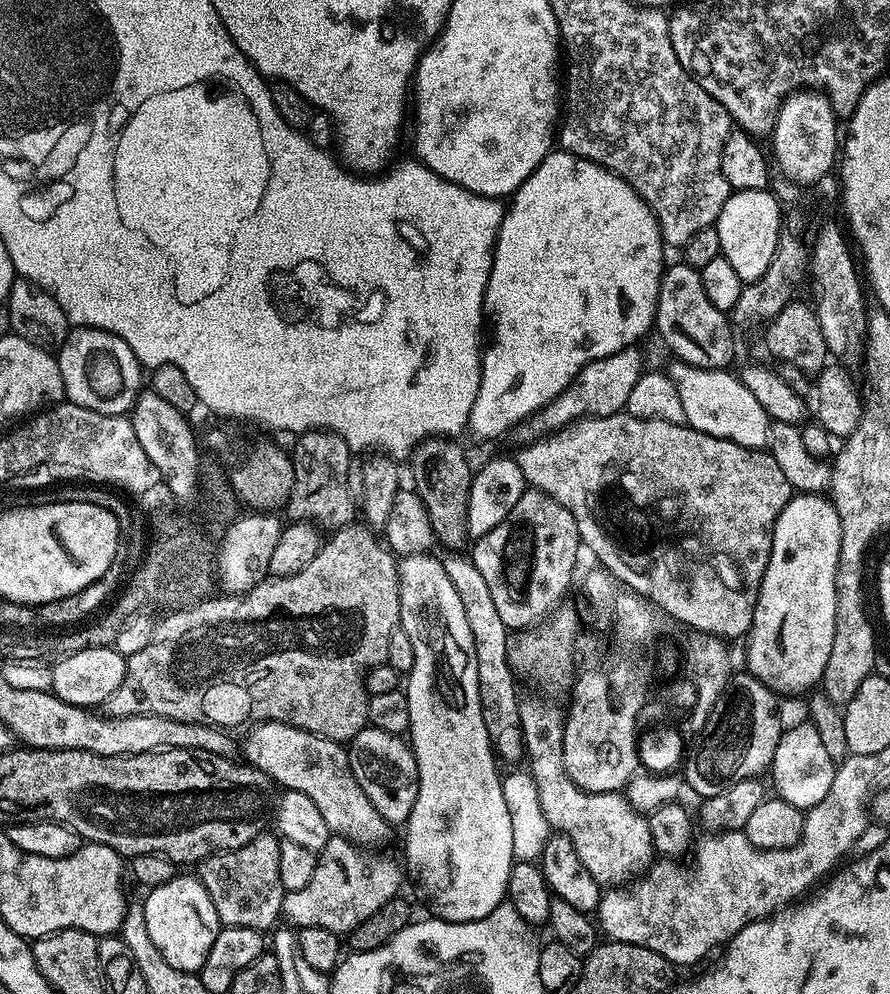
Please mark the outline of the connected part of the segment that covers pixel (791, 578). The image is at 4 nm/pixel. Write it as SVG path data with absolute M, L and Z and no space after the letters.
M796 494L778 514L778 522L772 531L772 549L770 550L770 562L766 566L766 574L762 578L761 588L758 590L757 605L754 606L753 624L746 635L748 642L748 668L747 671L757 680L772 689L777 694L792 696L795 692L804 692L821 683L826 670L826 661L830 658L830 646L834 646L834 630L836 629L836 571L838 570L838 558L842 546L842 522L838 518L838 510L832 505L831 499L824 494Z

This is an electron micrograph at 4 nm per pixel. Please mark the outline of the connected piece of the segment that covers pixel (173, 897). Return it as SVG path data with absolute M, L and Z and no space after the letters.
M178 874L170 882L151 889L145 896L148 897L142 900L142 907L150 942L158 946L162 958L166 958L166 962L170 962L174 970L199 973L202 962L206 962L206 954L210 954L210 946L214 946L214 938L218 938L222 927L218 910L214 910L214 902L210 902L210 894L206 894L195 875Z

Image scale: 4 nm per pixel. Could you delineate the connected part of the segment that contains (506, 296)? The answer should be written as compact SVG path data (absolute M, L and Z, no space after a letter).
M563 150L549 152L548 157L525 178L522 186L512 193L510 203L496 239L496 248L492 252L492 269L484 295L484 315L489 325L496 324L496 329L492 332L492 341L489 344L487 341L483 349L482 363L478 368L480 388L476 391L474 406L466 418L467 431L472 431L480 440L496 440L503 432L505 435L521 420L532 416L537 409L549 404L562 390L566 390L566 386L570 386L573 378L590 362L618 354L623 348L631 348L640 342L636 340L642 339L648 331L651 333L656 322L660 279L664 277L666 267L664 237L660 235L660 223L656 221L650 206L618 174L593 160Z

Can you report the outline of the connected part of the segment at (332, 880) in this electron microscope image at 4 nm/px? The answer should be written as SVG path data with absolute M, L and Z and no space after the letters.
M329 835L326 846L319 850L310 882L302 886L302 890L284 893L280 907L283 919L296 930L306 926L322 926L322 930L337 934L352 932L362 922L366 922L374 910L397 899L400 868L392 861L382 860L378 856L381 855L365 854L346 838Z

